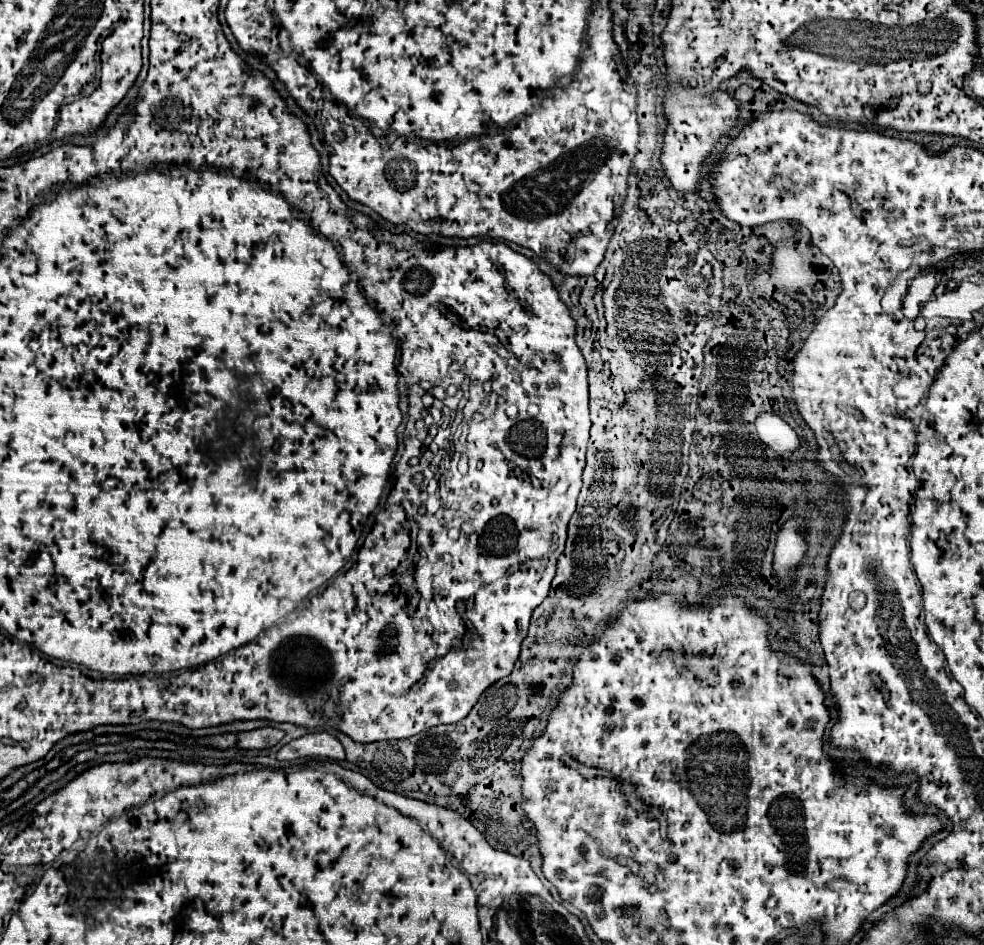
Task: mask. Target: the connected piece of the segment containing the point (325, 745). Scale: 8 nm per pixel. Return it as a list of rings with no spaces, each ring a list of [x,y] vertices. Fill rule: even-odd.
[[[315,732],[305,734],[297,740],[291,740],[277,752],[277,760],[295,760],[295,758],[331,758],[331,760],[345,760],[345,750],[341,742],[327,734],[327,732]]]

